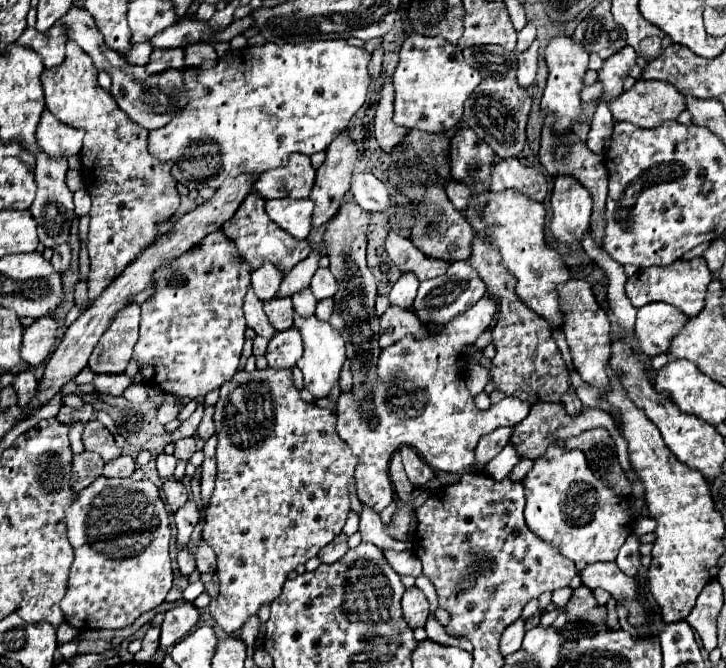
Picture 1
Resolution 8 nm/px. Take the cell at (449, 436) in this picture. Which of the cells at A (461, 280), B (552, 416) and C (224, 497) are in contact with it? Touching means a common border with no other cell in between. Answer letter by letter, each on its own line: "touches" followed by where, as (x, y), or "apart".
A: touches (457, 315)
B: touches (525, 417)
C: touches (346, 443)

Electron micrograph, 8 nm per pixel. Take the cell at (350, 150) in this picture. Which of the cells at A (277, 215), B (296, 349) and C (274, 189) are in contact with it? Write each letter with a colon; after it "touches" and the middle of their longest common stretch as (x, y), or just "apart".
A: touches (312, 210)
B: apart
C: touches (314, 183)

